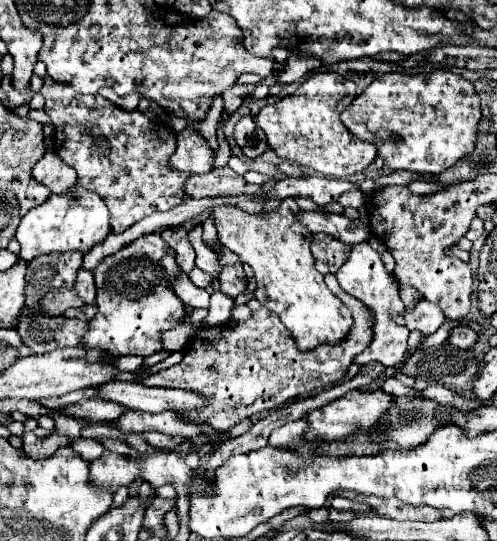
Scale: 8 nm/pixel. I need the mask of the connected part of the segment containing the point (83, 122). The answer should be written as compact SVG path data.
M45 79L41 95L47 101L43 111L51 117L51 123L57 129L55 131L57 155L77 171L79 177L77 185L81 185L83 189L91 189L99 197L103 197L105 205L109 207L109 225L113 233L123 233L139 219L155 211L169 211L183 201L183 185L187 177L167 167L167 159L175 151L175 135L165 125L153 123L147 115L139 111L127 113L101 95L83 95L75 91L75 87L51 79Z

